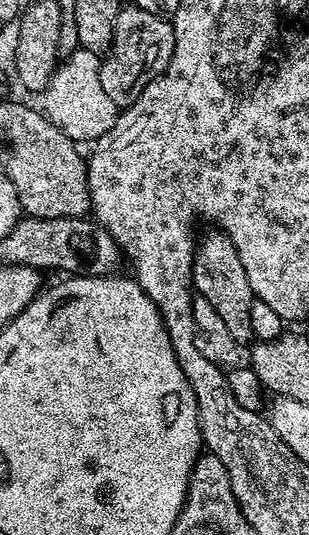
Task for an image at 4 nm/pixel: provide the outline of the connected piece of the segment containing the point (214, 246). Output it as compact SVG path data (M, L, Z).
M211 231L199 238L195 254L192 258L192 283L195 292L218 311L218 315L226 323L230 335L241 347L253 340L250 327L250 307L254 300L250 279L246 279L246 267L242 267L242 259L238 259L238 251L234 243L219 231Z

